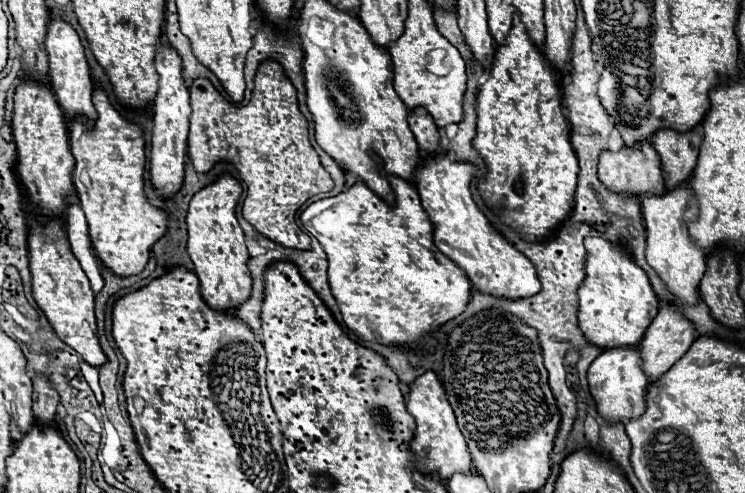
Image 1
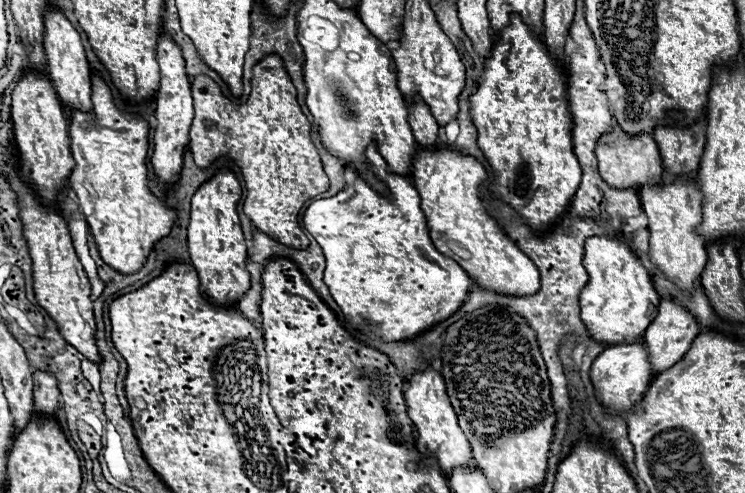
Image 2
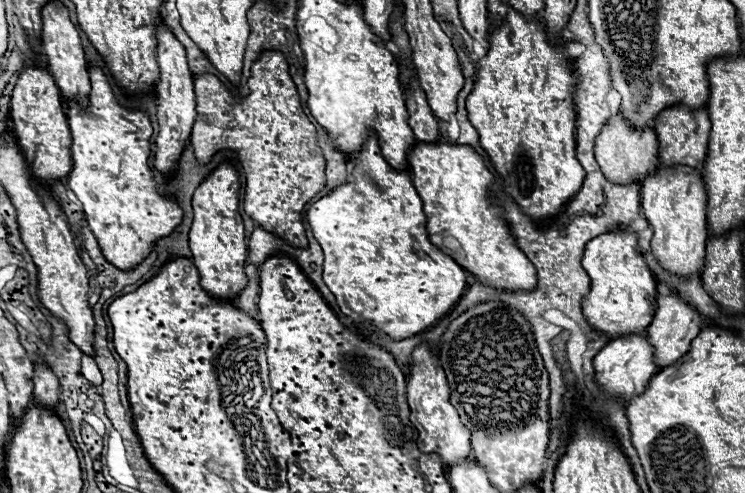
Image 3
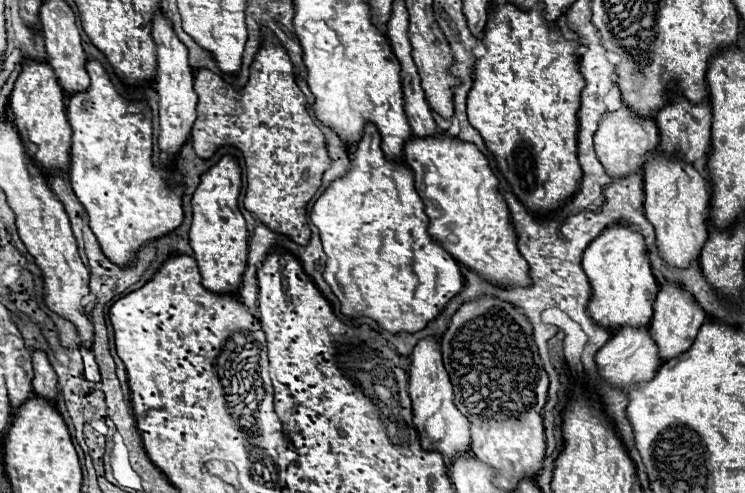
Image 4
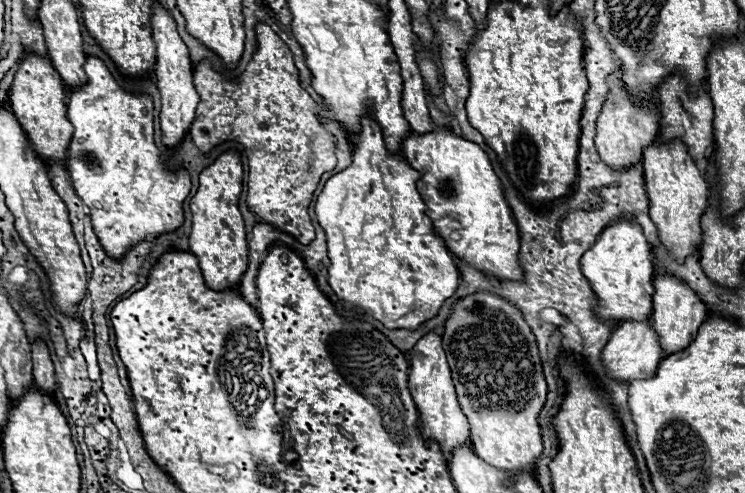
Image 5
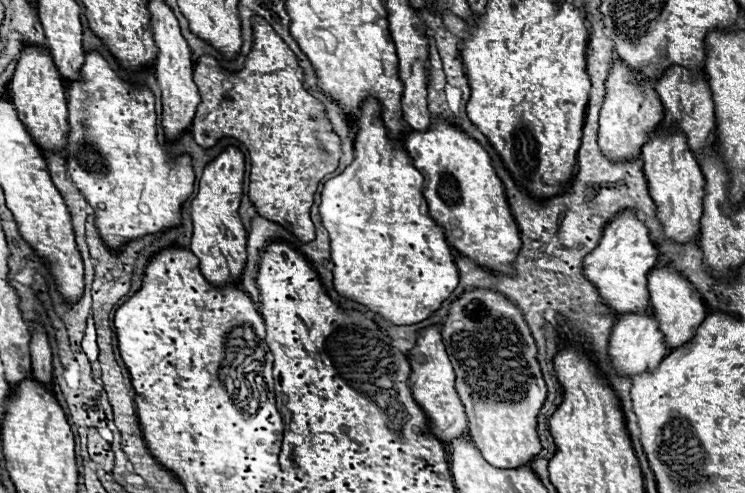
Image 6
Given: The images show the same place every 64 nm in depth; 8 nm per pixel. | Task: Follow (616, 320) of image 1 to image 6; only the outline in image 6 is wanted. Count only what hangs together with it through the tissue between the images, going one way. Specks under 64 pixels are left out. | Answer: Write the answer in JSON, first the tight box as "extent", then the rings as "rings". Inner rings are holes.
{"extent":[584,210,658,314],"rings":[[[630,210],[620,212],[602,232],[598,246],[584,258],[584,274],[598,288],[602,300],[612,312],[642,314],[650,308],[648,274],[658,258],[654,242],[648,238],[648,228]]]}

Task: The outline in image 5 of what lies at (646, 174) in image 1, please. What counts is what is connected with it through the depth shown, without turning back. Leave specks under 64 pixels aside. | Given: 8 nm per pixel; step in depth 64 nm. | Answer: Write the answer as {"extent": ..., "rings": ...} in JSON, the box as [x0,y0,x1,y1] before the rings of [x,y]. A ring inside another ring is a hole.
{"extent":[594,70,658,170],"rings":[[[616,70],[608,78],[608,86],[610,86],[610,98],[614,106],[602,108],[598,116],[598,132],[596,132],[594,142],[606,166],[612,166],[612,170],[628,170],[642,160],[644,148],[652,146],[658,138],[658,106],[654,102],[638,106],[626,92],[624,84],[620,82],[620,70]]]}

